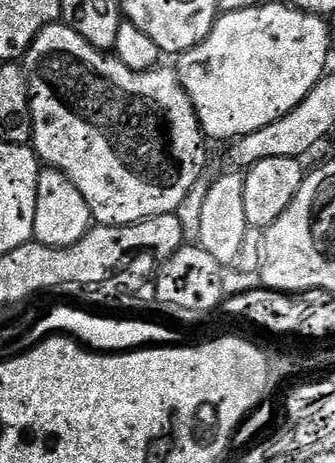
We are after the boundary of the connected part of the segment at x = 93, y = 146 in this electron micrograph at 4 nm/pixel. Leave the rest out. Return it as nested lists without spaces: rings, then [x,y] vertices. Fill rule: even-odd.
[[[65,24],[45,26],[25,52],[24,69],[30,97],[32,149],[37,154],[39,163],[45,164],[51,170],[59,170],[76,186],[80,196],[84,196],[88,204],[91,219],[99,226],[127,226],[136,224],[140,220],[148,220],[152,216],[175,213],[180,208],[180,204],[184,204],[184,196],[188,196],[188,192],[203,177],[202,169],[206,166],[208,139],[202,133],[202,126],[198,122],[196,112],[180,84],[177,69],[173,65],[166,65],[159,64],[144,72],[132,72],[130,68],[124,68],[119,58],[92,48],[92,44],[88,44],[88,40],[80,36],[80,32]]]

